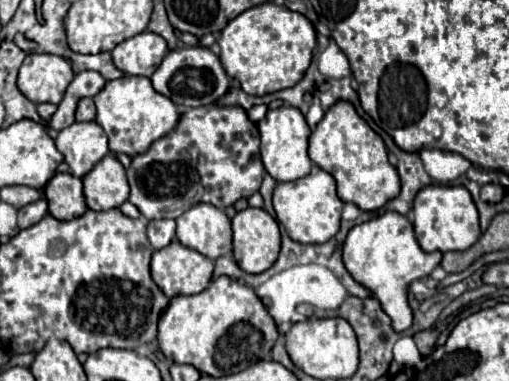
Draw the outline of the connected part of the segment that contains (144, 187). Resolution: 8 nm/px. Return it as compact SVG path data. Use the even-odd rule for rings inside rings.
M203 105L181 115L175 131L155 141L147 153L133 157L127 169L131 185L129 201L145 219L177 219L185 213L199 187L203 185L201 201L225 209L241 197L251 197L259 191L263 179L263 163L259 155L259 131L249 121L243 107ZM165 181L165 191L163 189Z

